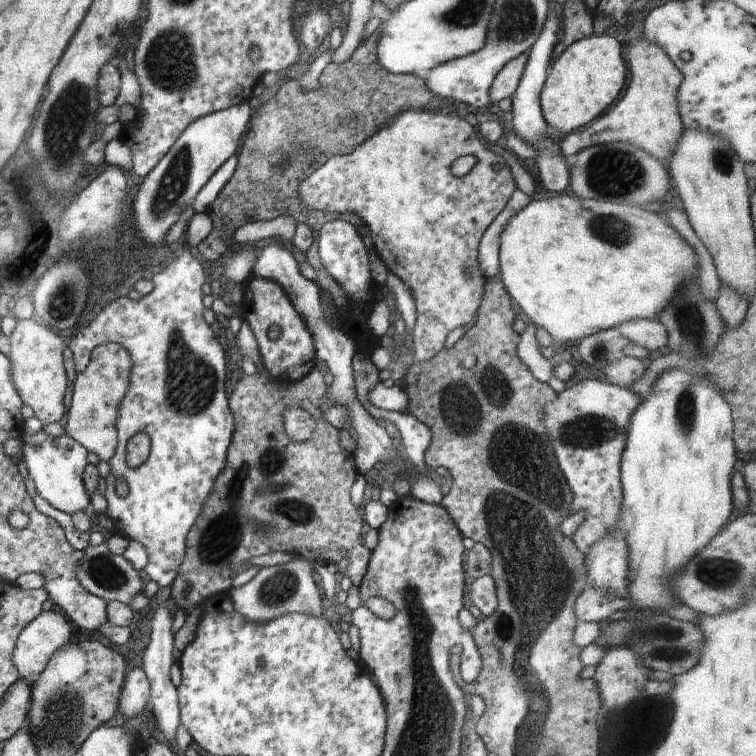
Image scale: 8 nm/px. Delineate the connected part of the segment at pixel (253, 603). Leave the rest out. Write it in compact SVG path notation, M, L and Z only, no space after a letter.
M295 556L291 562L262 567L256 576L240 588L228 592L234 610L238 610L252 624L264 624L286 614L305 614L322 617L326 615L322 608L322 596L314 582L313 562Z

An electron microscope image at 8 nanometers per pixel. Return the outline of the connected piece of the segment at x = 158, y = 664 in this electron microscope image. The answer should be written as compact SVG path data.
M165 603L153 609L150 642L139 658L150 684L150 702L152 702L150 712L152 720L157 722L157 727L160 728L160 732L164 734L169 742L176 740L176 730L178 730L178 726L181 723L177 688L170 681L170 668L176 662L172 656L172 650L174 650L172 620L173 614L170 614L170 610L166 608Z

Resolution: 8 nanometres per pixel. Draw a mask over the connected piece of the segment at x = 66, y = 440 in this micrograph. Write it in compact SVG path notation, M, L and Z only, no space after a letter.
M41 430L32 436L18 435L22 441L21 460L26 463L28 476L34 482L36 492L58 510L71 515L84 512L90 505L90 496L84 488L82 476L88 463L93 460L86 448L66 434L54 438Z

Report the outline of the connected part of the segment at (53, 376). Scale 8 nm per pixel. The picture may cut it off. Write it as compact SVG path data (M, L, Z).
M34 319L17 321L9 339L11 345L7 357L12 364L12 382L20 394L22 404L32 408L34 416L43 426L59 423L67 414L67 398L70 391L62 354L67 346L67 340L56 336L50 328L38 324Z

